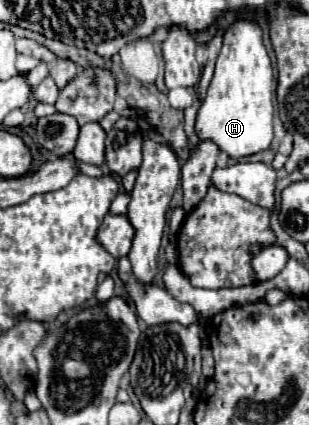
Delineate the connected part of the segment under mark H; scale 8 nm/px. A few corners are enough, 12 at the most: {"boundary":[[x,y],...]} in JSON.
{"boundary":[[235,19],[197,135],[239,159],[273,141],[273,67]]}

